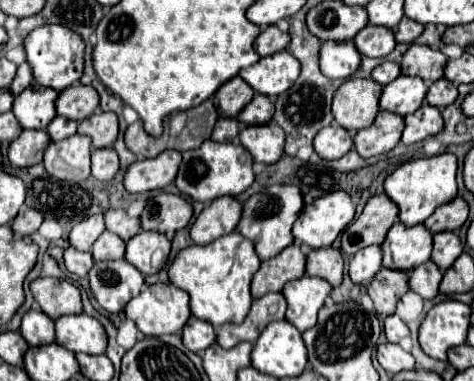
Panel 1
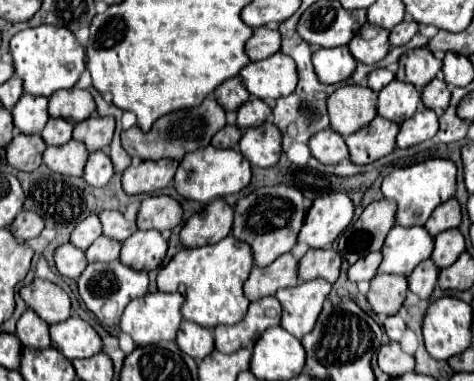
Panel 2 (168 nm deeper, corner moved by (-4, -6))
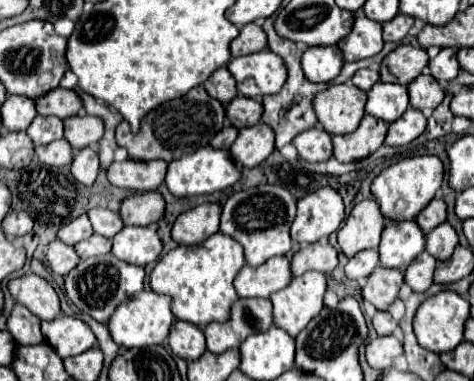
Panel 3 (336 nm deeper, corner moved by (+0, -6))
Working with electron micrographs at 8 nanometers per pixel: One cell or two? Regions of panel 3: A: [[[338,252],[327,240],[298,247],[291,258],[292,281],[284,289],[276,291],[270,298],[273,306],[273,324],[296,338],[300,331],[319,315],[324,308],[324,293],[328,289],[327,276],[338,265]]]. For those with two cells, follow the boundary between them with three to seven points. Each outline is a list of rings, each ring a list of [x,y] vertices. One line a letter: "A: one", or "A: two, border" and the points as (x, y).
A: two, border (293, 276), (308, 270), (317, 270), (326, 276)

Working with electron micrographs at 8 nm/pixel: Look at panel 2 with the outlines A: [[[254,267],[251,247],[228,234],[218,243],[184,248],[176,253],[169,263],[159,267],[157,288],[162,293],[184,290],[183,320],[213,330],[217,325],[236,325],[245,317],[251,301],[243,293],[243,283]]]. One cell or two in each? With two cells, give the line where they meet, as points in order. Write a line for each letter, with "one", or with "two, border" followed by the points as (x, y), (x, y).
A: one

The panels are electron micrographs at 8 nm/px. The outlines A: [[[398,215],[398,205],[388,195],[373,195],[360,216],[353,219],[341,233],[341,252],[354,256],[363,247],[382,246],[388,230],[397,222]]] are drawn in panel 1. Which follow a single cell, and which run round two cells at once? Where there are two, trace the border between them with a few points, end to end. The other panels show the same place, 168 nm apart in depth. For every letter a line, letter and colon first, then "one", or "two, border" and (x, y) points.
A: one

